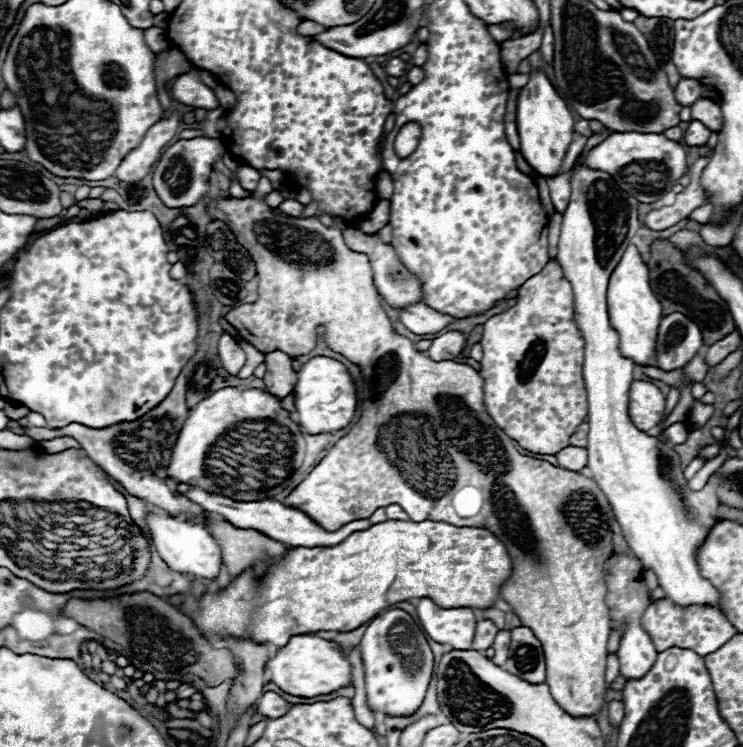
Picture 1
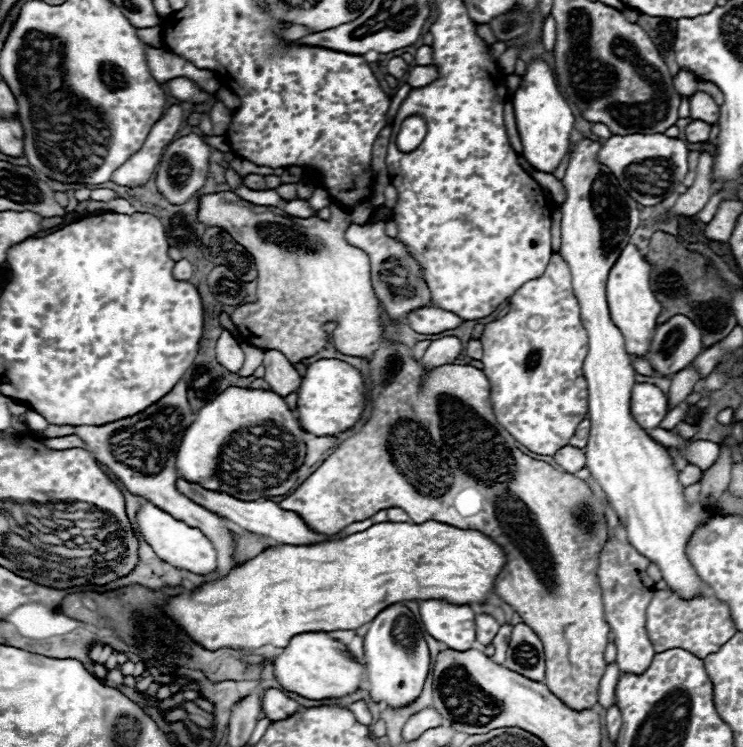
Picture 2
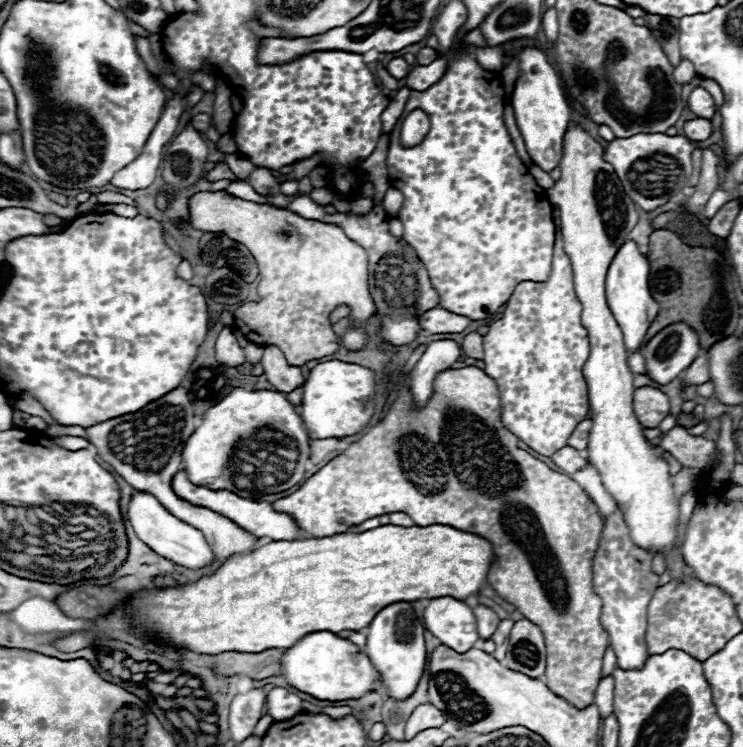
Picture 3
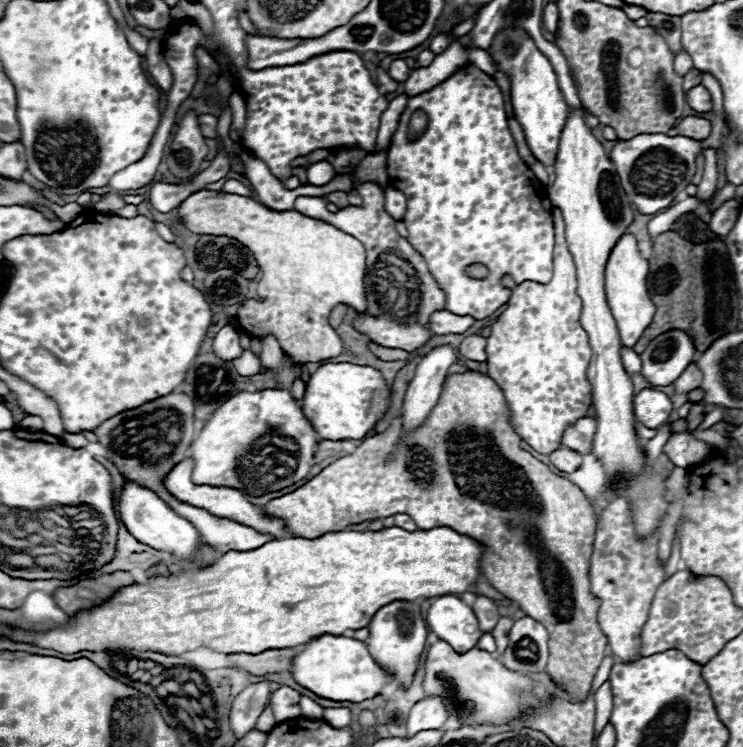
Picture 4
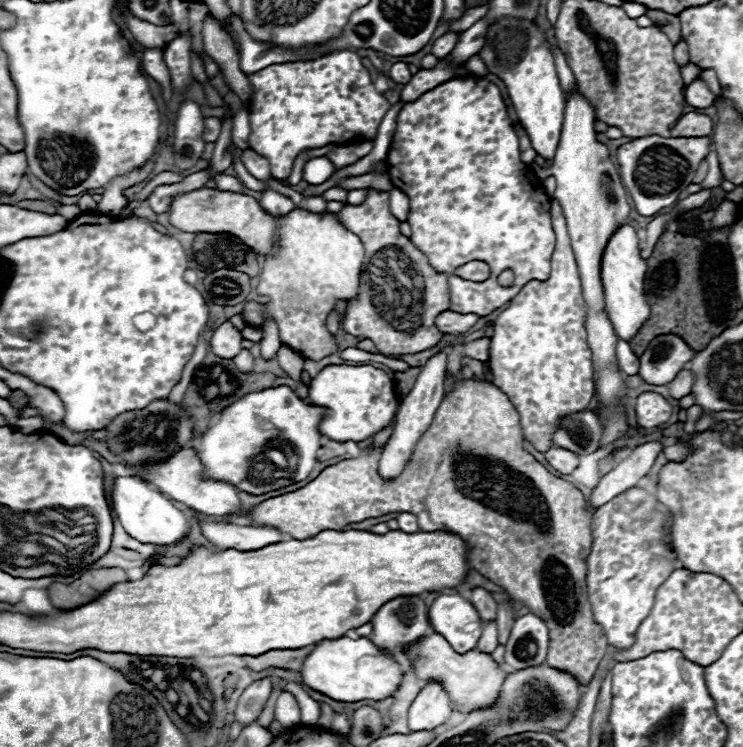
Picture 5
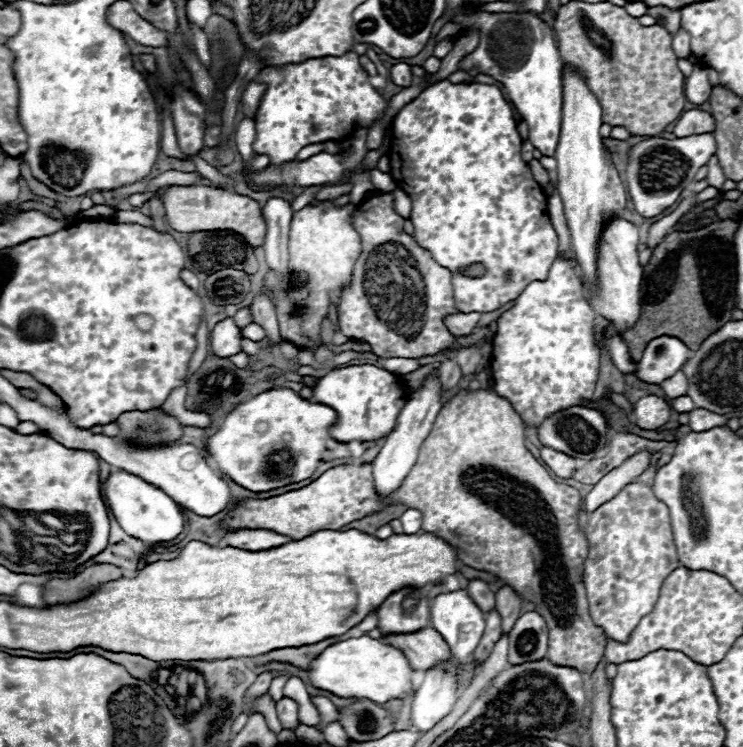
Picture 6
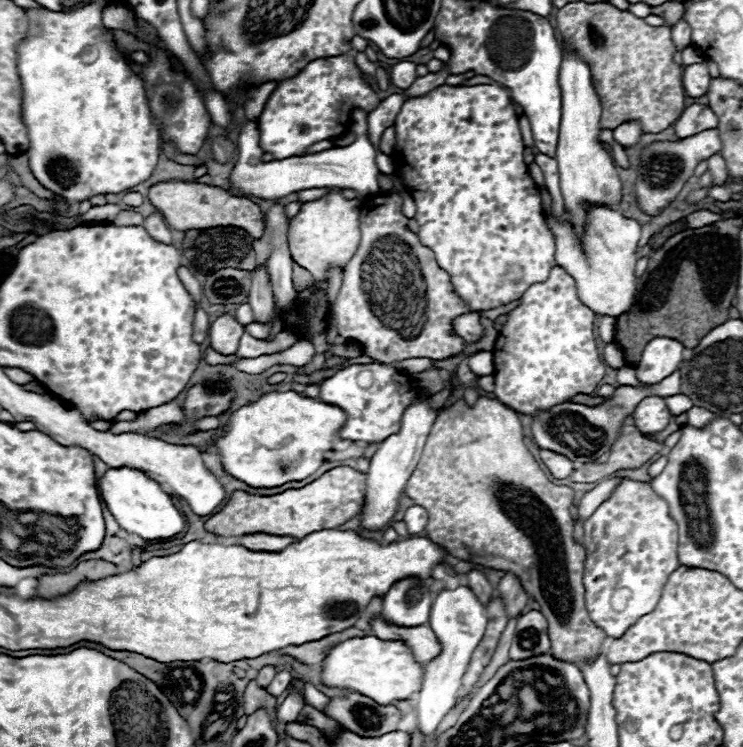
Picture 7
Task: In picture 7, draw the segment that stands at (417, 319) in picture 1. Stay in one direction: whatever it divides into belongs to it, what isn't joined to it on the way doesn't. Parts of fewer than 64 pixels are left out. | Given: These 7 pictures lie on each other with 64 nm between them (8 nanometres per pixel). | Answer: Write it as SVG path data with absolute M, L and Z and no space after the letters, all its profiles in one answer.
M468 312L464 316L458 316L454 322L454 332L464 338L466 342L476 342L482 336L482 324L478 312Z

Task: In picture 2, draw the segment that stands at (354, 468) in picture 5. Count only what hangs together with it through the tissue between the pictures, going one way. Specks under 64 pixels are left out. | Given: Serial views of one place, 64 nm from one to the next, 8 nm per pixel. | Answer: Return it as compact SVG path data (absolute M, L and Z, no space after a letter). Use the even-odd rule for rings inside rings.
M234 192L202 196L198 212L200 222L224 228L256 260L258 300L256 304L240 306L230 314L230 320L244 336L244 342L262 350L280 350L292 364L296 364L302 358L314 356L331 341L346 356L366 358L370 362L370 392L366 394L372 402L370 418L354 436L334 448L318 470L308 476L294 494L280 502L280 508L300 512L300 516L308 520L310 528L328 536L344 530L356 520L366 520L378 510L392 506L402 508L416 524L434 520L464 530L484 532L502 546L508 558L508 564L496 578L496 594L520 614L524 624L528 624L544 644L544 682L550 692L576 712L594 708L598 704L600 680L606 670L604 648L610 640L610 626L604 618L602 590L596 574L598 556L608 540L604 502L584 480L574 474L560 472L548 462L534 460L516 448L516 440L494 418L488 398L490 384L482 370L474 366L442 364L426 372L422 362L412 358L406 344L396 344L384 336L382 308L370 282L368 254L350 246L344 238L350 224L350 216L346 212L332 210L332 218L328 222L316 216L294 218L280 208L258 206L242 200ZM326 322L337 324L331 339L330 334L322 330ZM466 486L478 486L478 492L484 498L484 506L476 518L460 518L454 508L456 494Z

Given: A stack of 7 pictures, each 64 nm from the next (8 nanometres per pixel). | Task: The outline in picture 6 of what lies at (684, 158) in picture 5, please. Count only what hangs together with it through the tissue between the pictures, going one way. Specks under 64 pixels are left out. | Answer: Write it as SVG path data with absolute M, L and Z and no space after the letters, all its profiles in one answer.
M712 132L674 140L648 138L634 144L628 152L626 182L636 212L644 218L652 218L658 216L662 210L670 208L678 200L680 192L694 180L696 170L704 166L714 152L716 152L716 140Z

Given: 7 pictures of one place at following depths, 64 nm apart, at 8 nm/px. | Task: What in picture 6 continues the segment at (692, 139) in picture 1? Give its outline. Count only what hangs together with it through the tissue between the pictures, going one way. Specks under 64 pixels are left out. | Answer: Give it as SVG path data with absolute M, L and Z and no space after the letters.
M688 110L678 118L678 122L674 126L674 136L684 138L684 136L704 134L704 132L712 132L712 130L714 130L712 114L708 114L704 110Z

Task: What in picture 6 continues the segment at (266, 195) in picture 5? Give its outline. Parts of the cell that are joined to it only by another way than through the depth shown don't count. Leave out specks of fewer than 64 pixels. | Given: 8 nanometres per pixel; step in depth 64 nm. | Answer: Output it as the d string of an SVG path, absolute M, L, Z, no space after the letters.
M268 198L262 206L262 214L268 224L266 234L266 262L270 268L284 272L288 264L288 226L292 218L292 206L282 198Z

